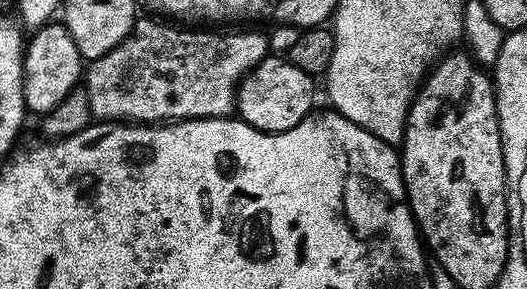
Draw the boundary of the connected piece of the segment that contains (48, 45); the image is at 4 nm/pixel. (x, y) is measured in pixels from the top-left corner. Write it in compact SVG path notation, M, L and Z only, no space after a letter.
M50 21L28 36L23 69L23 97L26 108L40 117L47 114L83 79L83 60L64 22Z

